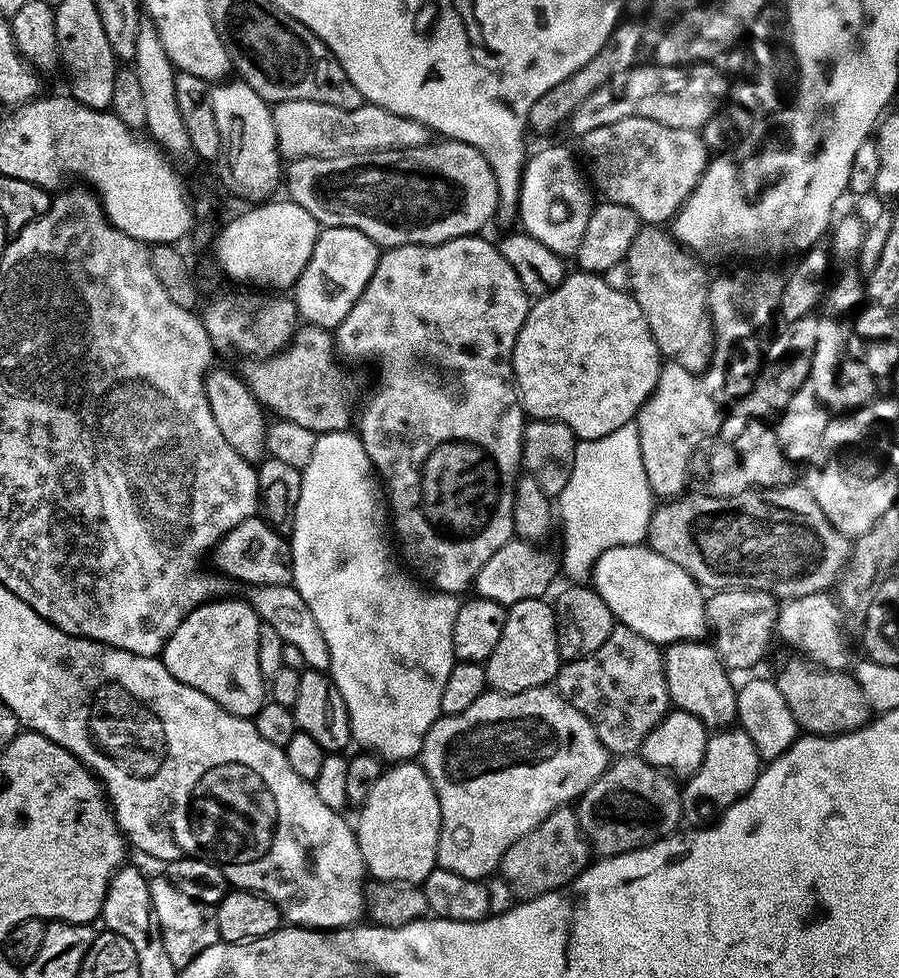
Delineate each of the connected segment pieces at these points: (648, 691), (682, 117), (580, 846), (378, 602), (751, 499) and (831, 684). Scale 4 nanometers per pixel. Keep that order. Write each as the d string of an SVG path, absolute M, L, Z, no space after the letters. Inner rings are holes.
M623 626L613 628L610 638L584 660L561 663L554 687L591 722L602 746L613 757L639 753L646 734L662 722L672 704L661 645Z
M645 62L638 68L610 78L578 110L574 110L570 128L582 138L598 126L618 122L618 118L637 116L674 126L678 130L700 130L714 113L725 107L730 96L730 81L723 71L716 69L715 63L687 64L686 66L661 66L655 62Z
M565 806L554 810L530 834L518 838L514 846L506 850L498 872L514 890L521 901L534 900L547 892L567 888L575 876L580 875L590 863L590 845L575 811ZM589 856L589 857L588 857Z
M355 431L322 432L317 435L314 454L310 462L302 469L300 477L302 490L298 498L298 506L294 514L294 522L290 529L292 546L292 582L291 587L302 594L302 602L310 606L310 614L314 614L314 622L318 622L318 630L322 630L322 638L326 638L326 646L330 646L330 666L328 672L332 681L338 686L338 694L346 702L346 714L350 718L350 730L355 743L363 751L380 757L385 762L408 762L419 757L420 748L424 745L426 734L435 720L440 719L440 703L442 690L446 690L446 678L450 678L450 670L454 663L452 654L452 631L454 618L458 618L461 601L453 593L433 590L423 583L415 584L404 573L405 565L392 553L394 540L390 535L390 508L386 503L386 492L378 479L378 473L373 468L366 450L362 446L359 435Z
M803 483L754 488L751 492L733 496L692 495L685 494L661 503L653 511L646 544L662 554L662 558L670 558L670 562L682 566L682 570L689 572L705 589L753 588L769 592L781 601L793 600L806 594L829 591L848 565L853 541L834 530L830 518L822 514L822 506L814 502L814 494L810 494Z
M792 658L774 673L778 690L794 714L797 729L809 736L841 736L864 727L870 719L868 699L862 694L855 675L831 672L807 658Z

